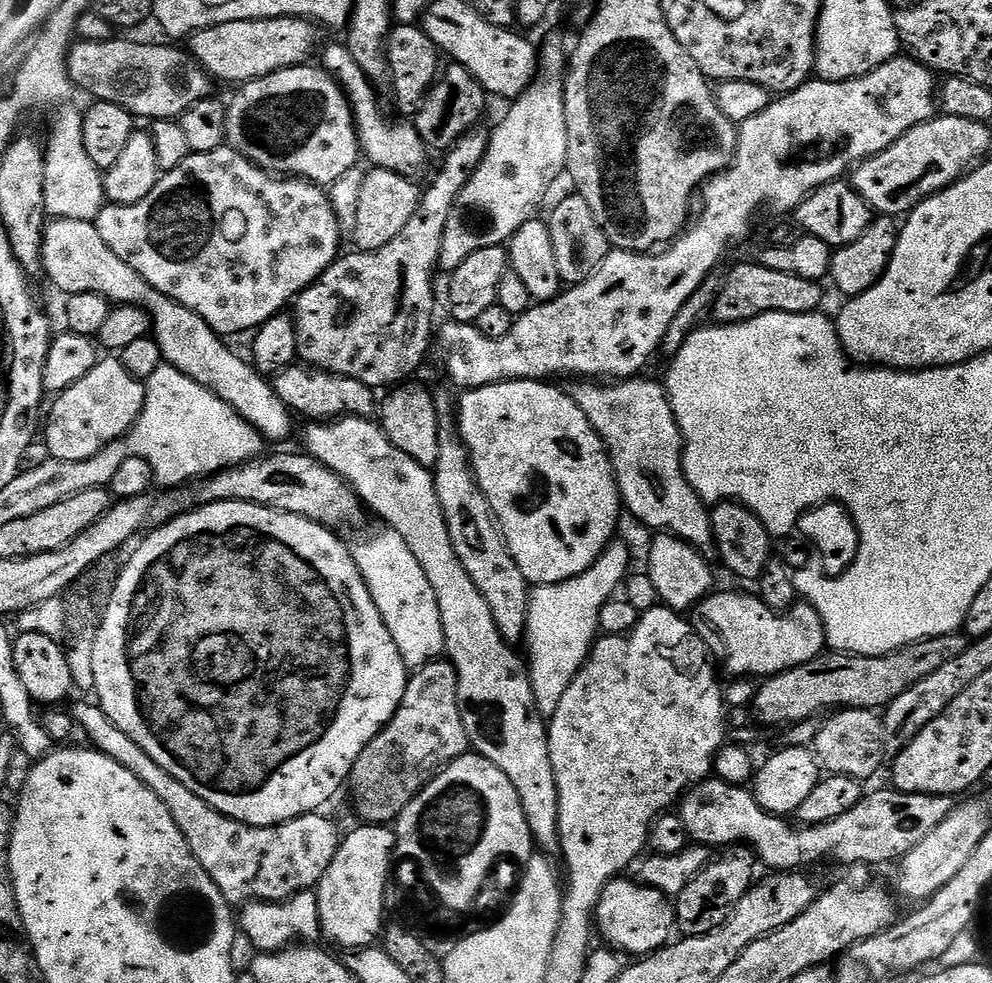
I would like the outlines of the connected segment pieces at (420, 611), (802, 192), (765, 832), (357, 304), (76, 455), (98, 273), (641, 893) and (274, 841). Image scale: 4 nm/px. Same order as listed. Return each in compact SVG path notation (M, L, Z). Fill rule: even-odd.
M383 531L353 543L352 557L374 598L374 606L378 606L378 614L382 614L382 622L386 622L386 630L394 638L394 646L398 646L398 654L402 654L404 665L415 670L445 655L438 598L434 598L430 582L426 582L426 574L422 574L422 566L410 554L410 546L406 546L402 534Z
M897 58L895 60L891 60L890 62L886 62L882 66L878 66L874 71L872 71L870 74L866 74L865 76L859 76L858 78L854 78L853 80L843 80L842 82L830 82L829 80L821 80L819 78L812 78L809 79L801 88L796 88L792 92L786 92L780 95L777 95L775 99L773 99L771 102L768 103L766 106L766 110L762 110L762 114L754 114L754 118L746 118L743 120L742 123L738 126L738 131L736 134L736 157L732 159L732 164L729 168L727 168L726 171L720 172L717 174L717 176L712 177L711 180L707 181L703 185L702 188L702 196L704 192L704 205L700 208L700 217L693 219L691 223L689 223L688 227L684 229L683 232L680 233L679 236L676 237L675 240L672 241L671 244L667 245L666 250L656 250L653 251L651 254L646 252L621 252L619 250L612 250L609 251L608 257L604 259L602 262L602 266L598 266L598 270L594 270L594 274L590 278L586 278L586 282L582 282L581 284L574 284L571 285L567 290L561 291L560 295L555 296L552 300L546 300L540 303L537 303L535 306L528 309L527 312L524 312L521 314L521 316L515 317L512 321L512 329L510 330L510 334L506 334L502 338L498 338L495 340L494 338L486 338L486 334L482 334L479 330L477 330L475 324L457 324L455 322L448 322L448 325L445 326L444 329L439 332L438 335L435 337L434 340L434 352L436 348L436 352L438 355L440 355L440 364L442 367L444 367L444 372L446 375L449 376L450 379L453 380L454 383L457 384L458 387L460 387L460 390L471 390L473 388L481 388L482 386L486 386L487 384L500 384L504 380L542 380L547 381L549 378L556 378L552 376L576 376L572 378L611 378L613 381L617 380L626 380L629 378L636 378L641 375L640 372L643 370L644 367L648 364L648 359L651 358L652 355L655 354L655 352L658 352L658 349L663 345L664 342L664 335L666 334L666 330L670 330L670 322L674 322L674 314L678 314L678 310L682 310L682 306L685 304L685 302L688 301L690 298L690 294L694 294L694 290L698 290L698 286L702 286L705 282L705 280L709 279L713 275L712 272L715 270L716 267L719 266L720 263L724 260L724 255L727 254L728 251L731 250L732 247L735 246L735 244L740 244L743 242L744 239L747 238L748 235L752 232L752 219L756 216L756 211L759 210L759 208L768 207L770 211L772 212L788 212L788 214L795 213L796 209L799 208L802 201L804 201L808 195L811 194L814 190L818 190L822 186L826 186L830 182L834 182L835 180L841 179L849 170L855 169L856 165L863 162L863 160L868 160L872 156L878 155L882 150L886 150L891 144L894 142L898 142L898 138L902 138L902 134L906 134L910 131L911 128L914 126L918 126L922 122L926 122L927 120L931 120L933 116L937 115L938 112L938 80L937 77L934 75L932 69L925 66L925 64L920 64L917 62L917 60L913 60L911 58Z
M709 778L700 784L693 784L684 793L678 804L678 815L686 822L689 841L702 844L712 850L720 850L725 846L744 845L756 853L759 863L764 864L773 873L795 872L807 869L807 864L820 864L823 860L837 860L840 864L888 864L899 861L930 830L942 826L942 822L952 813L954 800L951 796L935 796L934 794L906 794L898 789L885 786L881 792L861 795L858 806L854 810L846 810L842 818L834 818L821 824L797 826L791 819L776 815L763 809L755 800L747 787L728 784L719 778Z
M477 126L458 138L456 145L449 148L441 159L445 160L441 162L432 185L423 189L414 218L410 218L410 222L406 222L402 231L386 242L386 246L369 252L352 250L349 256L341 255L305 292L296 297L296 355L307 367L354 378L373 390L388 390L416 376L433 335L432 311L436 308L436 296L432 293L432 275L438 272L446 218L450 218L450 210L458 194L462 194L466 182L470 182L474 170L478 170L488 149L489 135L487 127Z
M101 359L86 378L78 378L74 386L53 399L56 401L48 425L42 428L42 442L48 448L49 457L74 463L93 458L108 443L124 439L142 414L144 384L135 380L119 359L108 359L112 360Z
M52 218L44 226L44 245L42 246L42 272L48 280L64 292L65 297L74 294L102 294L113 305L132 304L135 308L143 308L152 318L151 335L158 342L164 355L164 363L173 364L179 372L194 378L202 386L206 386L215 396L222 398L251 424L265 441L284 440L292 432L293 413L278 398L275 387L256 371L247 359L244 360L236 352L227 348L225 341L216 335L216 331L196 312L183 308L166 294L154 290L102 238L102 234L91 220L75 220L74 218Z
M628 878L612 880L602 890L594 913L595 927L599 935L601 932L613 944L609 945L621 953L629 952L632 958L653 955L673 939L676 928L676 910L673 901L664 892L647 888L632 878L624 879Z
M99 703L76 704L70 708L70 715L76 721L79 731L88 735L87 743L96 751L114 758L118 766L126 766L134 778L142 782L156 795L158 802L170 810L174 826L182 830L186 846L198 858L202 870L222 890L226 902L233 906L243 906L254 900L289 900L299 892L315 889L320 879L330 870L334 854L340 848L342 832L339 832L324 814L309 814L288 820L284 824L275 824L269 828L255 828L237 820L231 820L226 814L214 810L194 790L182 786L174 774L166 774L130 734L118 730L110 722L110 714L100 708Z

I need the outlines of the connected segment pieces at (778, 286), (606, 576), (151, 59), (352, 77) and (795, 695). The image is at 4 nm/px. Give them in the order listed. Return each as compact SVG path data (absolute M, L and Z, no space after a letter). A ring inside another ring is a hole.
M736 264L728 281L723 281L716 294L711 315L717 316L720 324L741 324L758 318L767 312L785 312L786 314L806 314L817 311L824 300L825 285L818 280L798 278L798 274L781 274L779 270L770 270L765 264Z
M613 542L596 559L594 566L582 574L566 582L531 589L528 597L526 667L532 681L534 702L541 716L551 718L554 710L558 710L558 702L562 702L562 694L566 694L570 682L583 668L598 636L602 606L621 591L629 571L627 568L627 546Z
M113 38L106 42L90 42L80 40L73 43L68 52L69 78L77 89L80 88L86 95L92 96L93 101L114 102L114 106L122 106L132 113L133 117L140 116L145 122L153 120L176 120L190 106L199 100L209 99L208 92L214 87L211 76L205 72L203 66L196 61L187 51L180 48L171 48L171 43L166 44L135 44L132 40L119 40Z
M343 43L332 44L326 48L323 49L325 52L322 67L339 84L340 89L346 94L348 104L352 107L352 117L356 123L363 159L369 160L369 165L397 172L400 176L419 177L418 174L423 170L430 152L424 147L415 123L391 124L380 109L380 100L376 97L377 85L364 73L362 66L354 62L354 54L350 54L350 50Z
M951 632L907 644L884 656L852 656L849 652L833 652L814 657L802 666L767 677L752 700L757 725L780 728L800 724L803 720L816 720L819 712L845 708L884 710L899 695L905 694L915 683L958 658L970 643L967 635ZM760 723L760 724L759 724ZM784 724L784 725L783 725Z

